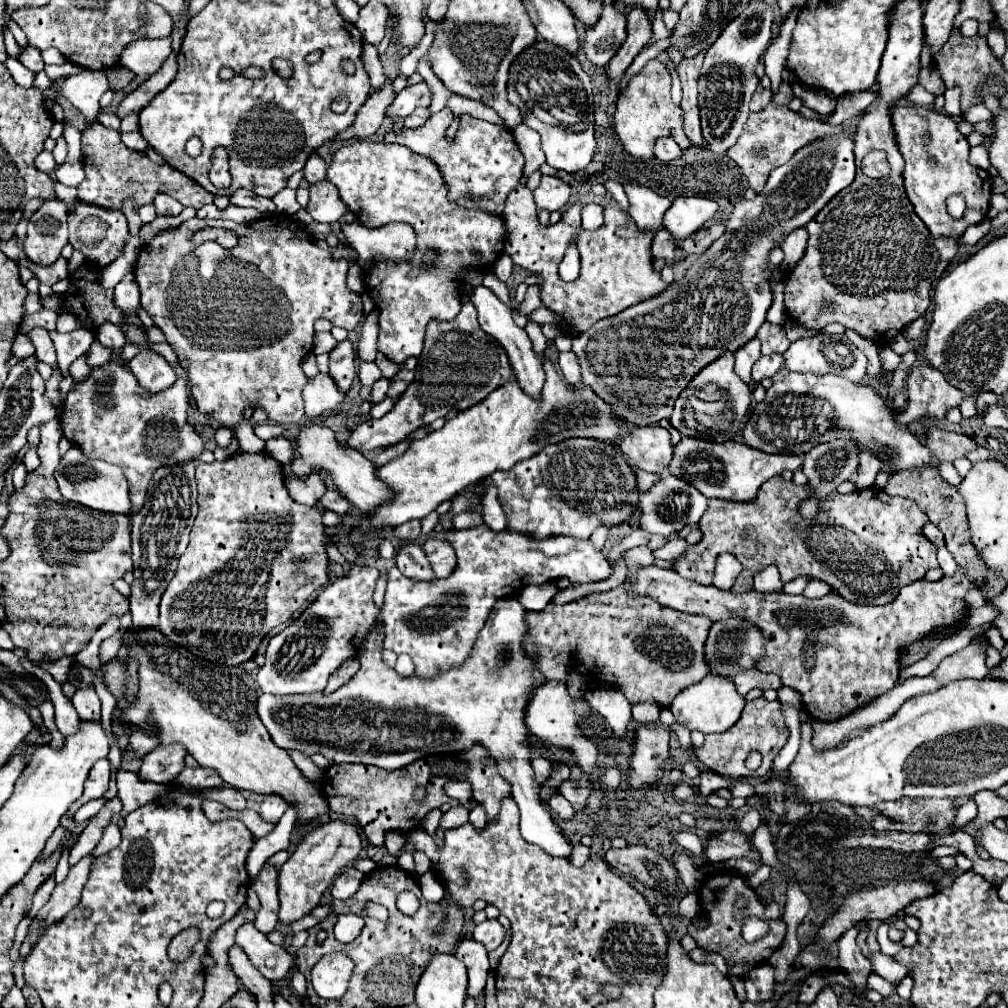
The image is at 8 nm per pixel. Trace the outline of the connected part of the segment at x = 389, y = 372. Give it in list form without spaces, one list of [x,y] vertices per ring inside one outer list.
[[[378,354],[378,358],[376,358],[376,366],[382,370],[382,376],[384,376],[384,378],[388,378],[388,380],[392,380],[394,372],[398,372],[398,370],[400,370],[400,366],[398,366],[396,362],[388,360],[384,354]]]

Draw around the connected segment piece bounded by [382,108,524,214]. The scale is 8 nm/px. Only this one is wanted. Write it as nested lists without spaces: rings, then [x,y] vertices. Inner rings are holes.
[[[448,108],[432,114],[428,122],[420,128],[402,128],[400,132],[386,132],[382,142],[394,142],[408,146],[412,152],[432,158],[450,188],[450,200],[464,206],[464,208],[482,208],[492,214],[502,214],[504,200],[508,192],[520,182],[524,156],[514,142],[512,132],[508,132],[500,124],[490,124],[486,120],[478,120],[472,116],[460,116],[458,130],[452,140],[446,138],[446,130],[454,122],[454,116]]]

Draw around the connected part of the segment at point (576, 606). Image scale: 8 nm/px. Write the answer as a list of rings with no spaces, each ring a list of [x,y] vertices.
[[[592,596],[574,600],[560,608],[560,612],[526,612],[526,622],[530,626],[526,650],[538,660],[538,668],[544,672],[546,678],[564,682],[568,678],[568,668],[578,670],[582,676],[586,668],[590,678],[598,676],[602,682],[614,684],[632,704],[656,700],[660,706],[668,706],[678,694],[678,690],[700,682],[710,672],[704,658],[704,642],[712,620],[706,616],[690,616],[676,612],[672,608],[660,606],[656,600],[650,598],[640,598],[640,614],[630,612],[634,610],[618,608],[608,602],[594,602]]]

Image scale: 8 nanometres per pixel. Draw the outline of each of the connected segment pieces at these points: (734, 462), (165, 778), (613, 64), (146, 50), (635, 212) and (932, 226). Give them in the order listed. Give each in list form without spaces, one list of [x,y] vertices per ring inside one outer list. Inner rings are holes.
[[[682,438],[682,442],[674,448],[674,458],[670,462],[670,472],[694,488],[698,488],[706,498],[734,500],[734,502],[750,502],[756,498],[760,486],[776,474],[784,470],[798,470],[802,464],[800,456],[782,456],[782,454],[766,454],[762,450],[754,450],[746,444],[738,442],[708,442],[696,438]]]
[[[158,744],[144,756],[138,774],[150,782],[172,782],[182,772],[186,754],[186,748],[182,748],[180,744]]]
[[[632,8],[628,14],[628,38],[618,50],[618,54],[608,62],[606,76],[610,82],[620,82],[626,68],[632,64],[632,60],[638,56],[638,52],[650,44],[652,38],[652,20],[642,12],[642,8]]]
[[[142,38],[134,44],[130,44],[122,56],[120,56],[120,62],[130,68],[136,76],[152,76],[156,74],[164,60],[170,56],[172,52],[172,46],[170,46],[170,38],[160,38],[160,40],[148,40],[148,38]]]
[[[636,182],[624,184],[624,192],[630,202],[628,214],[634,218],[636,226],[640,230],[652,230],[652,232],[662,230],[662,216],[672,202]]]
[[[894,106],[892,108],[892,122],[896,132],[898,148],[906,160],[904,168],[904,188],[908,192],[908,198],[914,206],[914,212],[922,222],[928,226],[934,238],[950,236],[960,238],[964,230],[972,224],[980,224],[986,218],[988,202],[990,202],[990,186],[992,176],[986,170],[974,168],[968,162],[970,146],[966,138],[958,132],[956,122],[934,108],[922,108],[922,106]],[[924,136],[930,136],[926,142]],[[934,158],[938,166],[928,166],[928,160]],[[950,194],[962,194],[966,198],[966,212],[960,220],[954,220],[946,212],[946,198]]]

